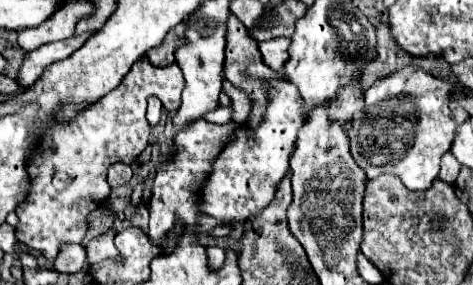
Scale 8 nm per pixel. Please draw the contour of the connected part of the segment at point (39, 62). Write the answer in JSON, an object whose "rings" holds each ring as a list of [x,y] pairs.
{"rings":[[[87,32],[87,34],[79,34],[79,36],[71,36],[67,40],[59,40],[59,42],[51,42],[51,44],[45,44],[33,52],[29,52],[25,56],[25,62],[21,66],[21,74],[17,76],[17,82],[23,86],[23,88],[29,88],[43,72],[47,66],[51,66],[53,62],[59,62],[59,60],[65,60],[69,58],[75,50],[79,50],[85,40],[89,36],[93,36],[95,32]]]}

